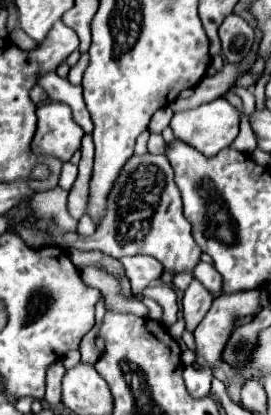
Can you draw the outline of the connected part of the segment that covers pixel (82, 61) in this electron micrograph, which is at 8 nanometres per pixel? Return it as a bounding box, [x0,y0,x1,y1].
[67,54,87,84]

